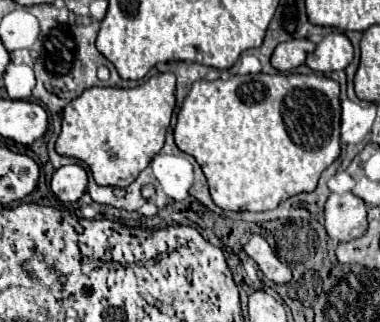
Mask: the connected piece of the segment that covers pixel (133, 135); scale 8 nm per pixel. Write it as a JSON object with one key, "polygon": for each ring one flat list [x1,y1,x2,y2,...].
{"polygon":[[172,73,150,77,134,89,90,87,66,105,56,151,84,161,96,183,128,187,164,145,166,129,176,105,174,93,176,77]]}

